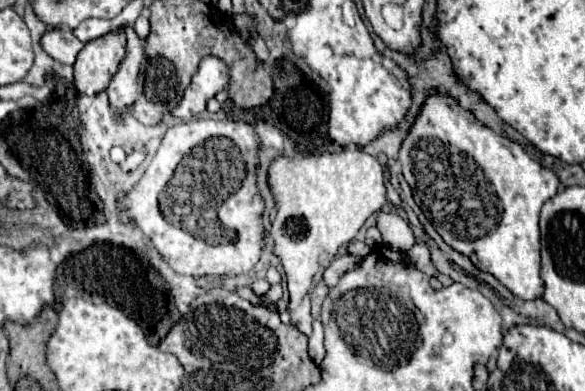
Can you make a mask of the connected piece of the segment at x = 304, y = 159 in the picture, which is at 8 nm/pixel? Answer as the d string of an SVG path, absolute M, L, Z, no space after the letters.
M343 147L331 153L301 153L295 151L295 155L279 153L267 171L269 189L275 199L277 217L271 223L271 239L273 239L273 255L279 257L283 271L289 281L289 311L291 311L291 325L297 327L307 337L311 335L311 303L309 293L313 287L321 281L323 271L329 267L333 257L337 255L341 245L347 245L353 241L363 227L365 219L373 213L377 213L385 205L385 185L383 185L383 169L379 161L365 151L357 147Z

